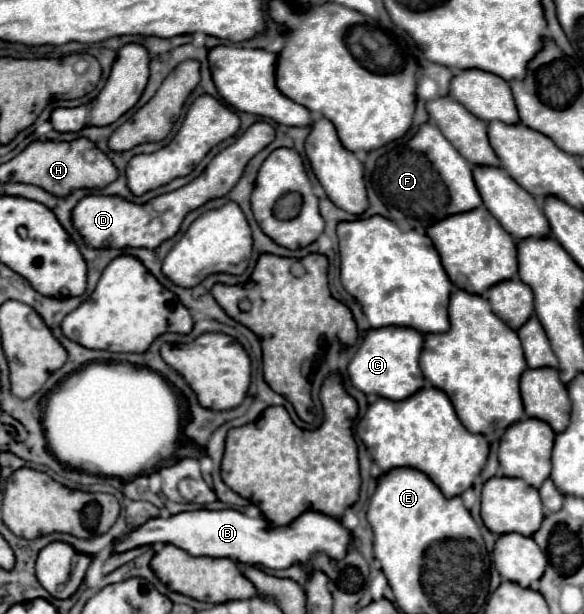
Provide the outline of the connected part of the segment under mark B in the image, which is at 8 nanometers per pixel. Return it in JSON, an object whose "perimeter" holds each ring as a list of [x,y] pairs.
{"perimeter":[[[200,509],[200,511],[178,513],[168,519],[160,519],[160,517],[150,519],[142,527],[130,531],[122,541],[118,541],[114,551],[120,553],[140,545],[170,543],[196,557],[204,557],[204,555],[230,557],[246,565],[262,565],[268,569],[288,569],[294,563],[308,563],[318,553],[326,553],[330,559],[340,561],[348,553],[350,539],[352,539],[350,529],[346,529],[340,521],[316,511],[308,511],[300,515],[286,527],[270,527],[264,517],[250,519],[234,509],[224,509],[224,511]]]}

